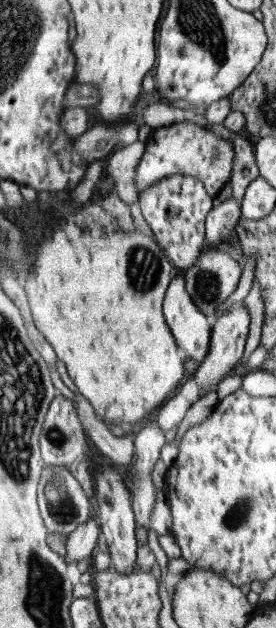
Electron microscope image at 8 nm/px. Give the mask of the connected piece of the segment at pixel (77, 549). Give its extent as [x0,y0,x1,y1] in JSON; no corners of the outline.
[63,519,101,562]

